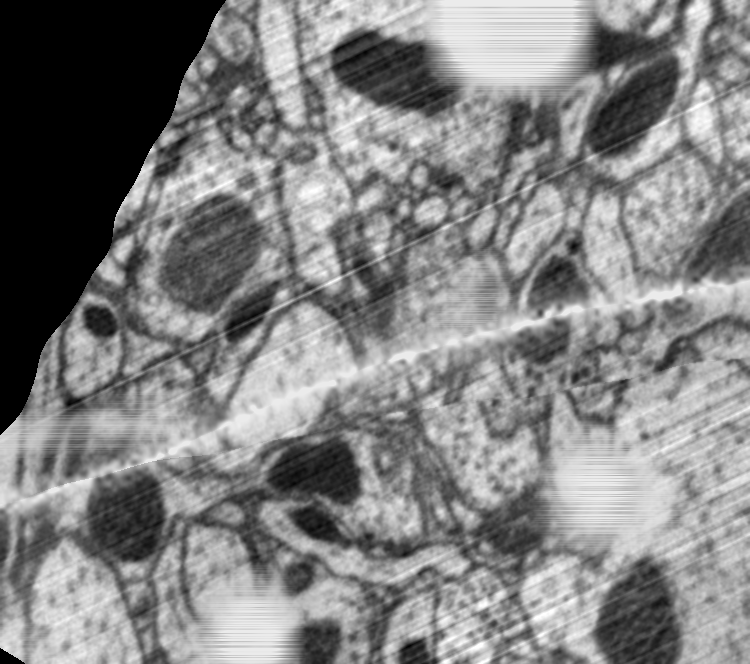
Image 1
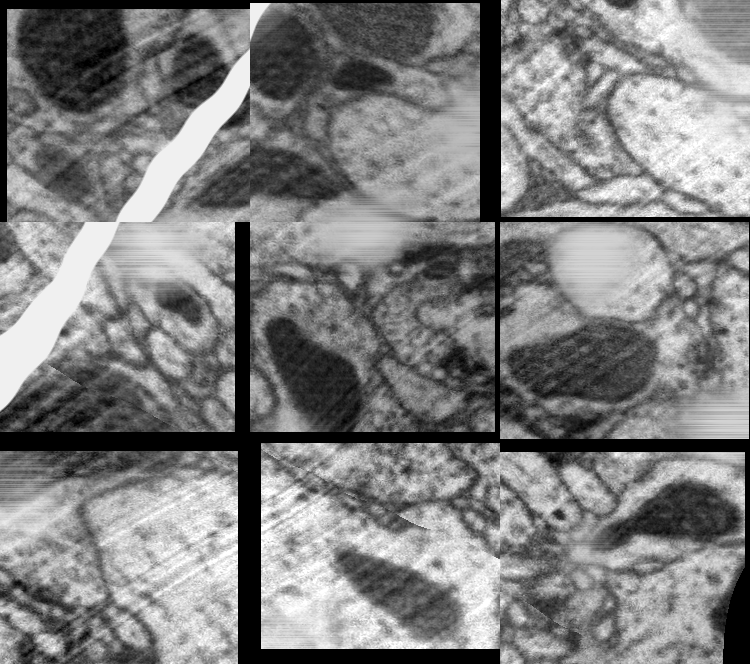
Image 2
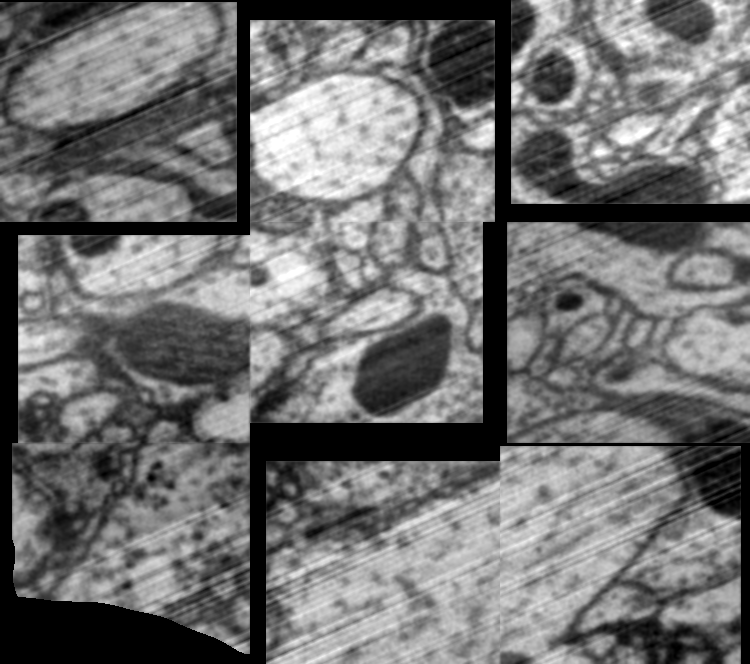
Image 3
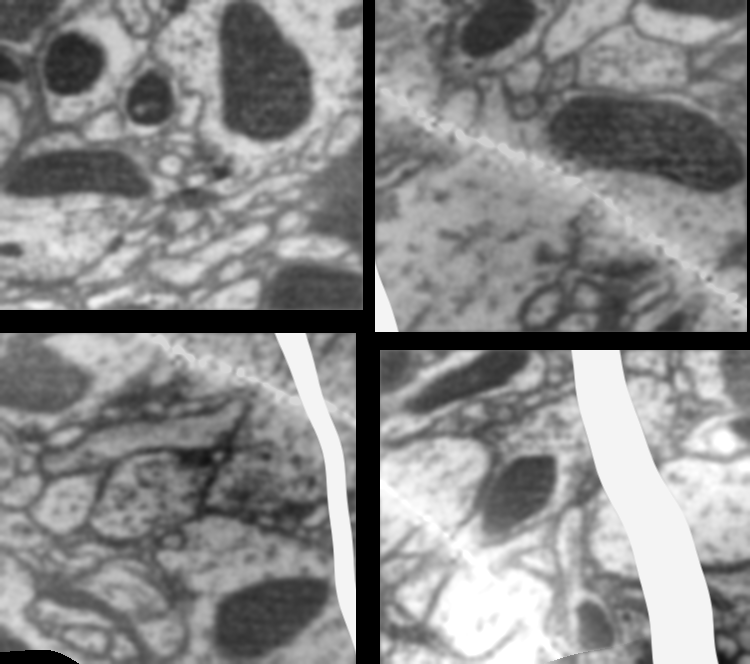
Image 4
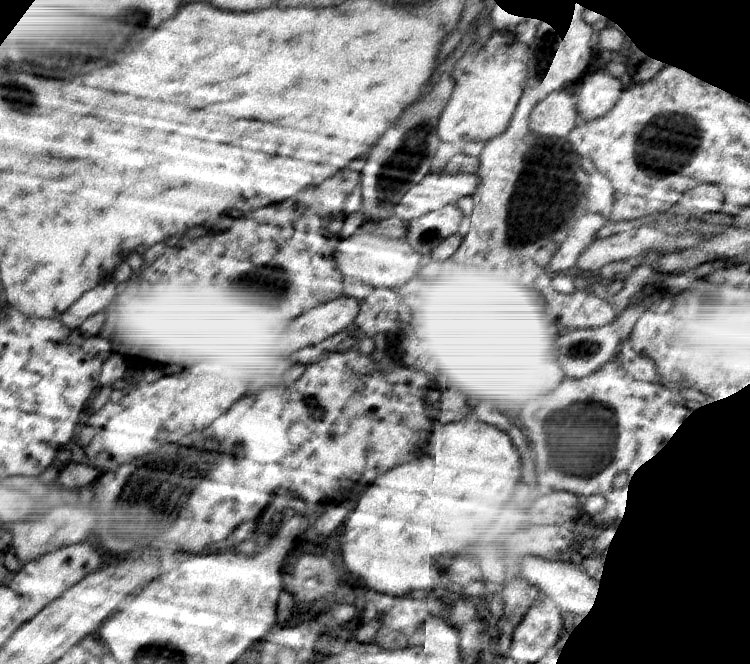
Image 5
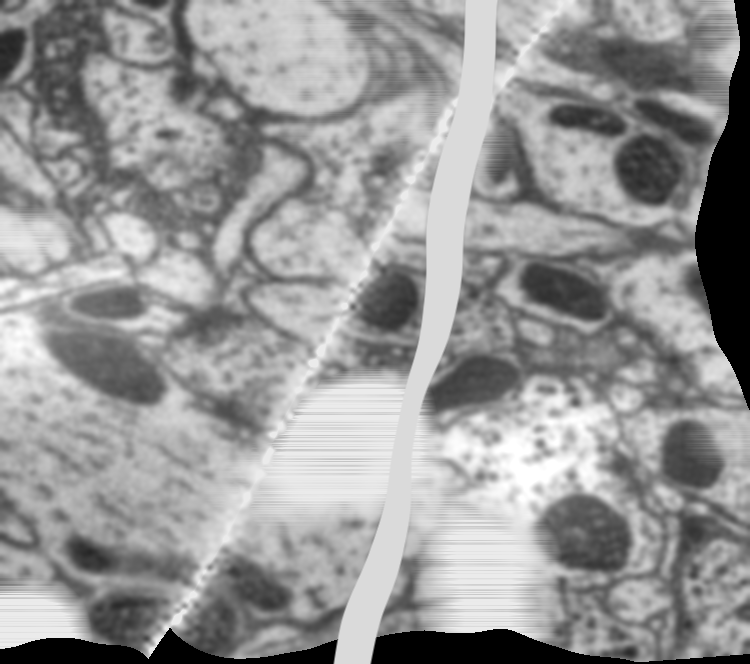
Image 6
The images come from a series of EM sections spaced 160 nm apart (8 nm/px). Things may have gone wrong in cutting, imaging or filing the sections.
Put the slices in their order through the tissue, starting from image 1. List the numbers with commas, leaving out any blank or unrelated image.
1, 4, 2, 3, 5, 6

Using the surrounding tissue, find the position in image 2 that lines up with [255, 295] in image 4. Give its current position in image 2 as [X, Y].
[32, 243]

